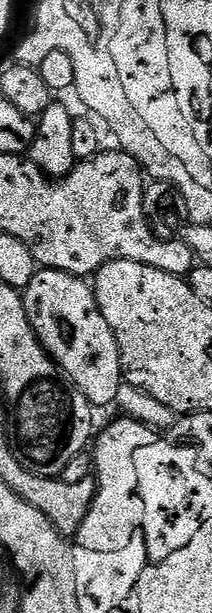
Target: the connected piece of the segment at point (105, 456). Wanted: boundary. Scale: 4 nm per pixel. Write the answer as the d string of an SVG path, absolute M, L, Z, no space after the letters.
M120 419L107 425L102 432L100 429L95 440L97 453L93 460L97 463L97 493L75 537L76 543L89 544L89 548L121 548L121 544L129 540L129 532L133 532L133 524L137 524L137 516L141 513L141 500L137 500L137 476L133 476L133 443L139 438L143 425L137 420Z

